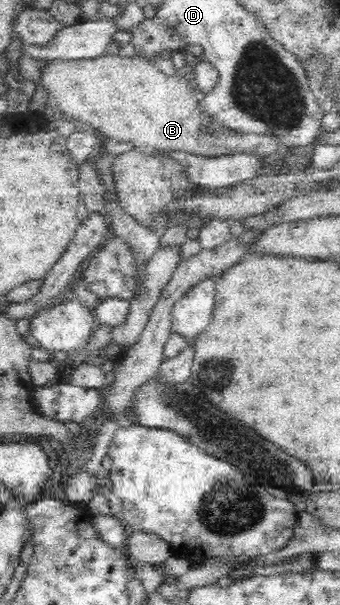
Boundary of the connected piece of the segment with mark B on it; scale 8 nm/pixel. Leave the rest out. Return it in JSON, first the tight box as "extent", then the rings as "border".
{"extent":[43,54,281,159],"border":[[[105,54],[103,56],[98,56],[97,58],[83,58],[83,60],[51,60],[49,61],[49,66],[43,70],[43,84],[45,84],[45,86],[47,86],[47,90],[53,94],[53,98],[55,98],[54,102],[59,104],[59,110],[63,110],[67,116],[77,118],[77,120],[81,120],[81,122],[89,122],[89,124],[93,124],[93,126],[97,128],[97,133],[98,130],[101,130],[101,132],[103,132],[102,134],[105,134],[105,137],[109,136],[108,138],[115,138],[115,140],[118,141],[131,142],[136,148],[163,152],[182,151],[201,157],[251,154],[257,158],[264,159],[265,157],[271,156],[274,152],[277,152],[281,147],[279,138],[275,137],[273,134],[251,133],[231,129],[231,127],[226,127],[221,123],[219,119],[213,119],[210,113],[205,110],[204,103],[202,103],[202,93],[198,91],[198,88],[195,86],[190,75],[187,75],[184,78],[176,76],[175,73],[171,74],[171,76],[167,76],[167,74],[163,74],[163,72],[159,70],[157,63],[151,62],[150,59],[145,59],[145,57],[136,56],[135,58],[131,58],[123,57],[121,55]]]}

